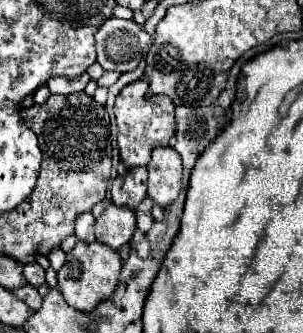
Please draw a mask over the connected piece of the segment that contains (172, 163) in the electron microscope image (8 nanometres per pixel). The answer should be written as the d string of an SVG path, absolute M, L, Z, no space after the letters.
M156 147L148 163L148 195L156 205L166 209L176 201L182 189L182 161L172 147Z

